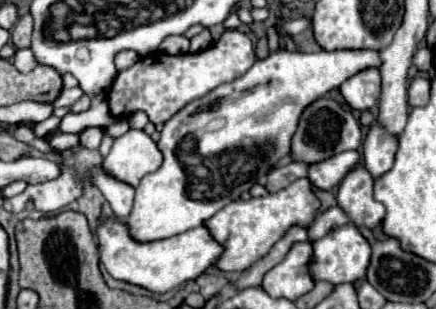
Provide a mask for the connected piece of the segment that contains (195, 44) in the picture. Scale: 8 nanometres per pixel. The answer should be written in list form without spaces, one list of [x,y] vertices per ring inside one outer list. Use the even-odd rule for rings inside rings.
[[[204,29],[202,33],[198,33],[198,35],[194,35],[194,37],[190,39],[190,51],[192,51],[192,53],[202,51],[202,49],[206,49],[206,47],[210,45],[210,41],[212,41],[212,37],[210,37],[208,29]]]

